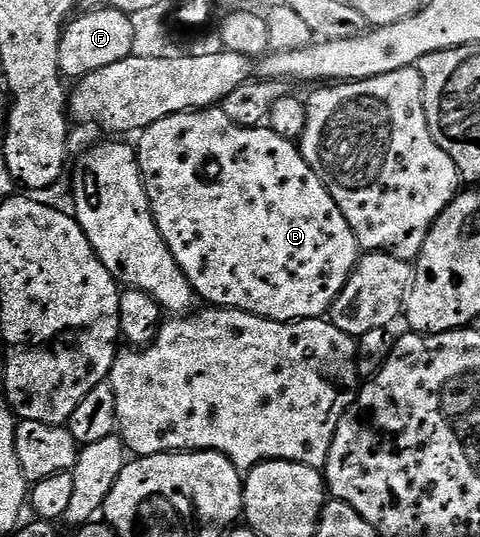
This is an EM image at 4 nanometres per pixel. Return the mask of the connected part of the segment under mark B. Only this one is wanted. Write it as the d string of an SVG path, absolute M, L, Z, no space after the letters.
M220 108L171 114L147 126L139 138L140 174L144 177L144 191L152 205L152 215L162 232L162 240L166 240L186 280L190 280L192 289L201 299L205 298L208 301L205 303L216 308L245 310L275 322L297 322L299 318L324 318L331 311L334 300L340 295L342 288L346 288L346 280L350 280L362 251L354 232L350 232L346 216L342 216L342 208L334 204L334 196L330 196L326 184L322 184L322 180L313 172L310 164L306 164L296 142L286 140L267 128L240 126L232 122Z

